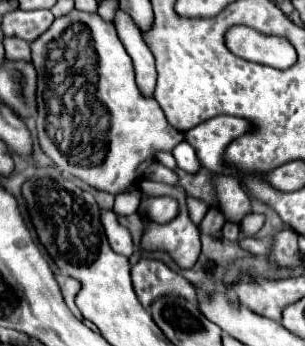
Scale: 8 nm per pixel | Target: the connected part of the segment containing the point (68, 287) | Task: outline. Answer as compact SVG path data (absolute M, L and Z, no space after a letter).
M57 273L57 283L61 285L61 291L63 291L65 303L67 303L67 307L71 309L71 313L73 313L77 319L83 319L81 313L79 313L79 309L75 307L75 295L77 295L77 291L81 289L81 283L79 283L77 279L65 275L65 273Z

